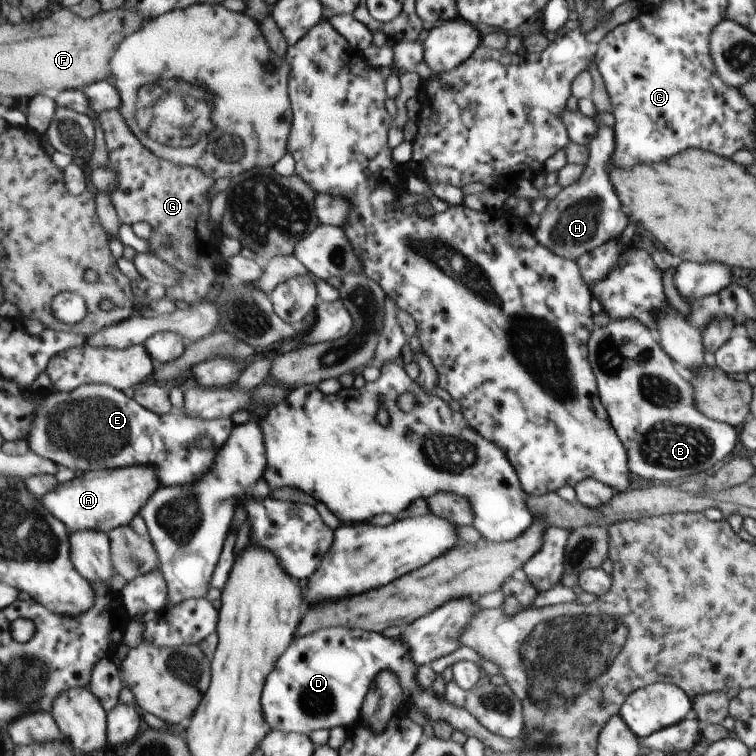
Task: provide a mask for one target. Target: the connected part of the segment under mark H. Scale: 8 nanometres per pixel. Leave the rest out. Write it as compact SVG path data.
M599 121L594 122L596 133L587 145L589 160L582 168L583 174L575 183L563 187L553 200L547 202L538 225L535 229L529 229L538 244L557 256L572 261L608 240L617 239L627 224L619 200L607 180L608 161L614 149L614 130Z

